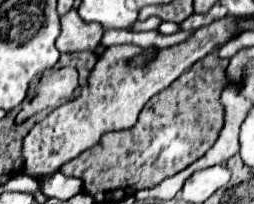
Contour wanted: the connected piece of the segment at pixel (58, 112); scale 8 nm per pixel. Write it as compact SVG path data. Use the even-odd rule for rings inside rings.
M224 17L220 21L214 21L206 27L196 29L196 33L174 47L160 49L156 59L152 59L144 67L130 67L128 59L132 55L138 55L142 49L136 45L112 45L106 49L104 55L100 55L96 67L92 69L88 77L88 85L80 91L76 99L70 103L64 103L62 107L54 109L46 119L38 121L30 133L24 137L24 147L22 147L22 159L24 159L24 169L22 173L30 177L50 177L60 171L60 167L80 153L92 149L100 137L108 131L120 131L120 129L130 129L142 107L150 97L160 93L164 87L168 87L172 81L176 81L188 67L192 67L198 59L206 57L212 53L214 45L220 45L234 37L236 33L234 17Z

